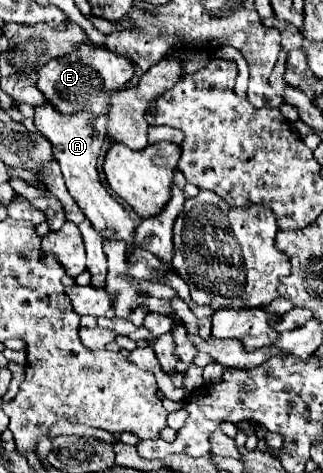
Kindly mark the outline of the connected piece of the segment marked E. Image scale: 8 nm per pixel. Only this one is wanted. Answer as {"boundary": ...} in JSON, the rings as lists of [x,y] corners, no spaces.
{"boundary":[[[79,45],[71,55],[63,55],[57,59],[51,59],[47,65],[39,69],[37,89],[59,107],[63,113],[79,113],[79,111],[91,111],[91,113],[107,113],[111,91],[117,91],[125,87],[125,83],[133,77],[133,63],[129,59],[123,59],[121,55],[115,55],[107,49]]]}

